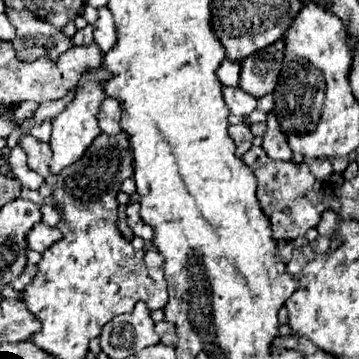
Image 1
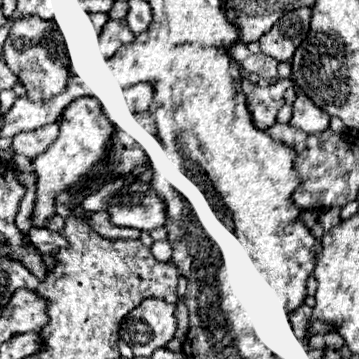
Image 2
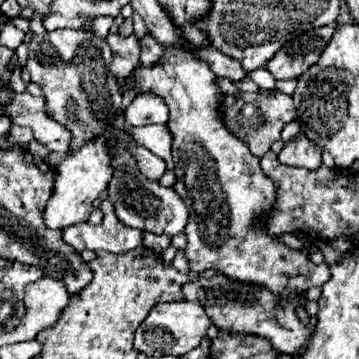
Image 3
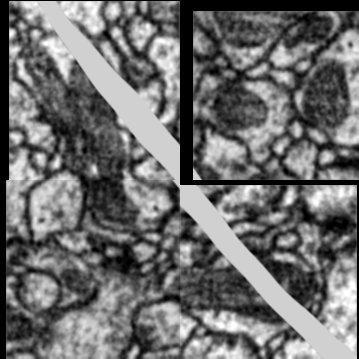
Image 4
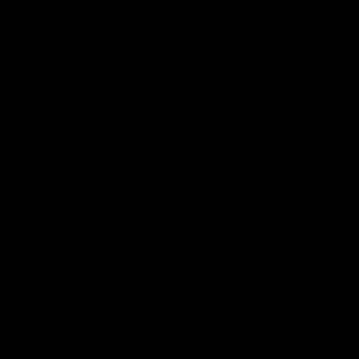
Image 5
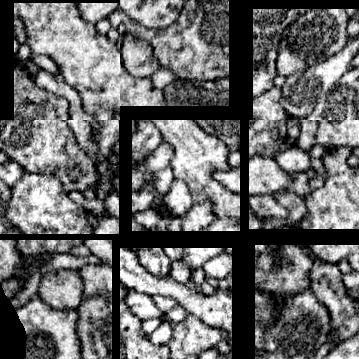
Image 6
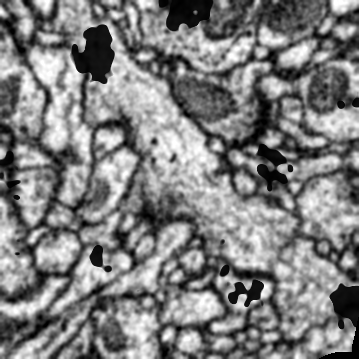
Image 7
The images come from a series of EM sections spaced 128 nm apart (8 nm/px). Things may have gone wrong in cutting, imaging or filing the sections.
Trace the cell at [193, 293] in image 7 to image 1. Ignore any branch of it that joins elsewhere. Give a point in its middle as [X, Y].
[127, 334]

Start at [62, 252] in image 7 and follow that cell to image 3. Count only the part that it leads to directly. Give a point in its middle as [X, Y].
[45, 301]

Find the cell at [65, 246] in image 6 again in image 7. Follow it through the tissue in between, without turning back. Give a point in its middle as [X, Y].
[32, 190]

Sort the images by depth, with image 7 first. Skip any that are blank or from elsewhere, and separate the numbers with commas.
7, 6, 4, 3, 2, 1

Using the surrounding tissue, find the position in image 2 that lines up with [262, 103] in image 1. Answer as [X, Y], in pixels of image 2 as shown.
[287, 71]

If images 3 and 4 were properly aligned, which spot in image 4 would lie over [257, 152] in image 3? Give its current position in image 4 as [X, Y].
[261, 143]

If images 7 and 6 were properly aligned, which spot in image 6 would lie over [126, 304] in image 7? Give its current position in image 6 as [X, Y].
[136, 336]

